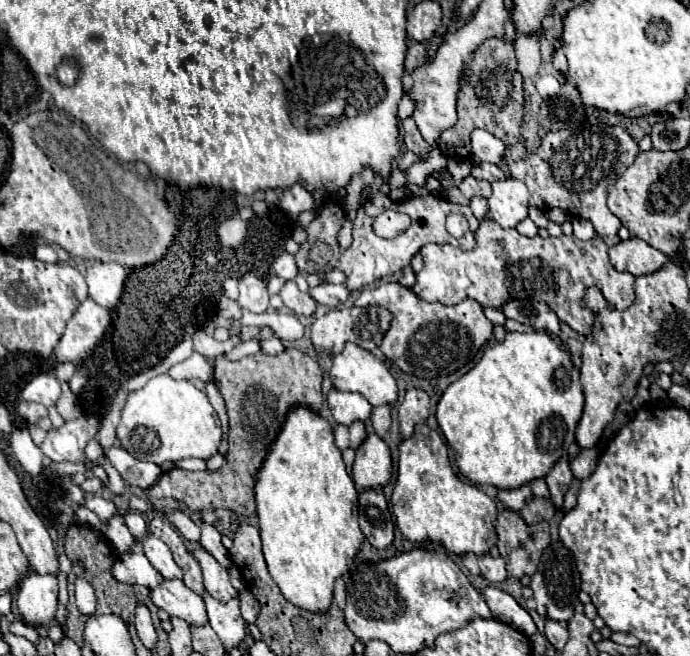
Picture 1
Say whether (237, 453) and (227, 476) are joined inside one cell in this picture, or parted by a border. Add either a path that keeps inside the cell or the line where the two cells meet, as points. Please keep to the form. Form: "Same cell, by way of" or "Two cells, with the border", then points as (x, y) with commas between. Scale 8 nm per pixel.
Same cell, by way of (233, 464)

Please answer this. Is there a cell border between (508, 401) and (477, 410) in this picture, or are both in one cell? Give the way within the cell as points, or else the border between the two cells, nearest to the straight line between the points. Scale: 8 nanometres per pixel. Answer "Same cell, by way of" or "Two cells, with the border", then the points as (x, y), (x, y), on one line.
Same cell, by way of (493, 409)

